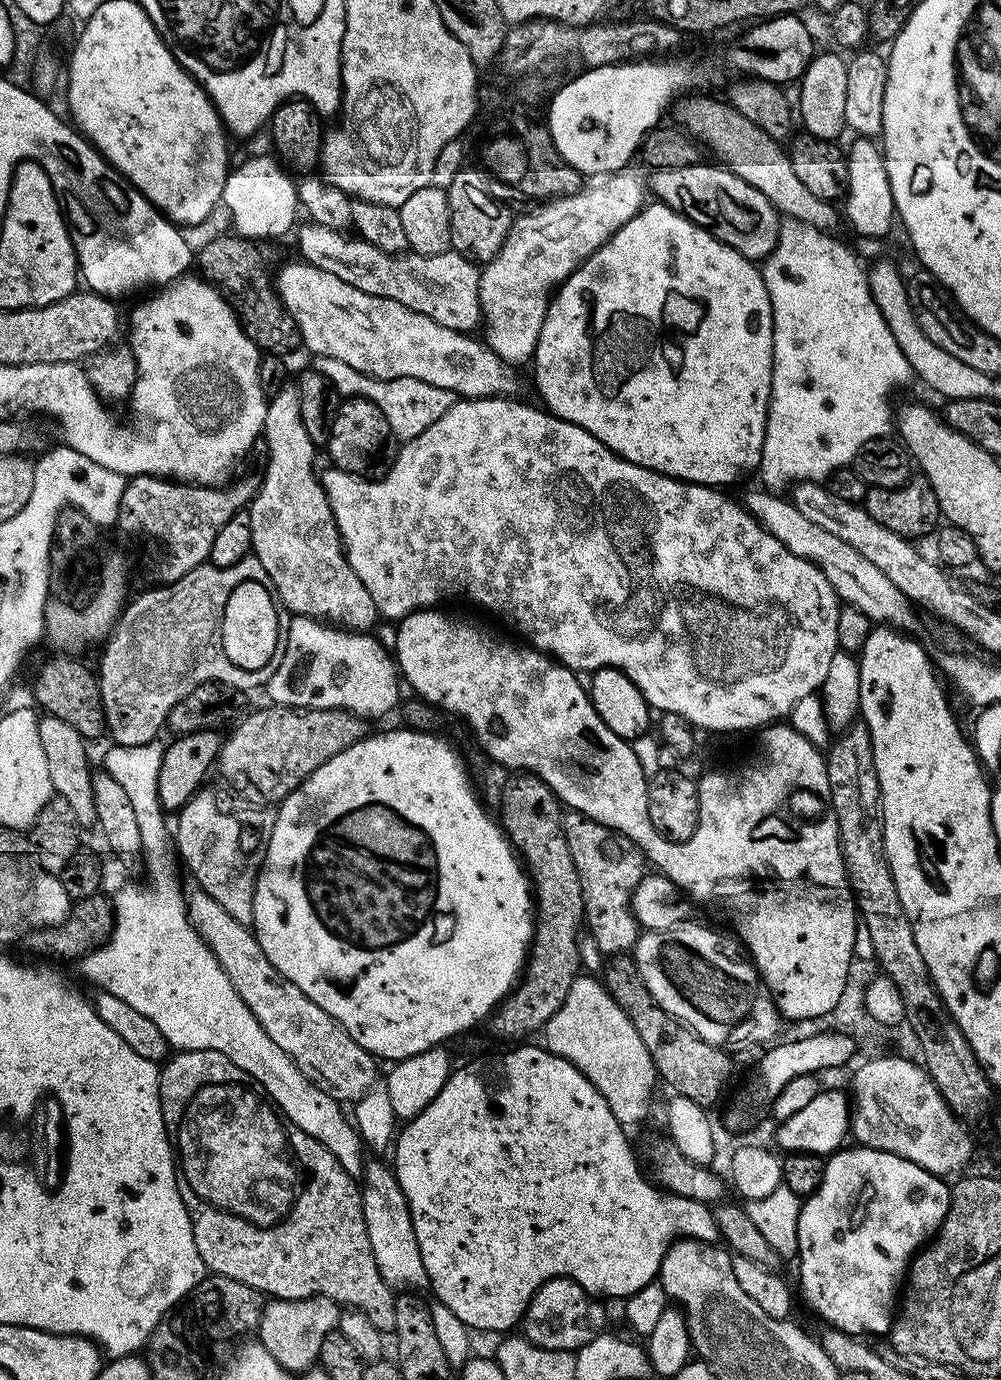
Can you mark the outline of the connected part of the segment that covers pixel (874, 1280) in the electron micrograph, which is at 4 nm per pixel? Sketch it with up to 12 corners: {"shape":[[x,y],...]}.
{"shape":[[844,1148],[798,1220],[825,1325],[887,1333],[948,1188]]}

